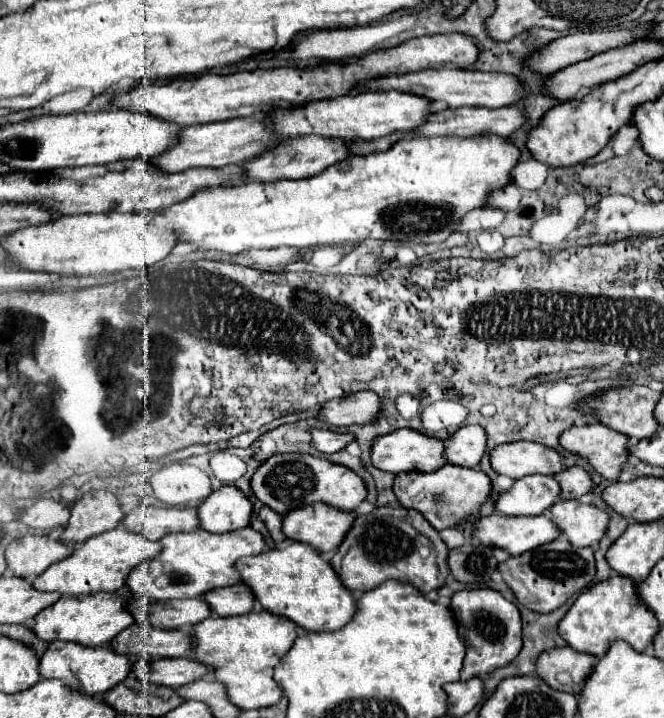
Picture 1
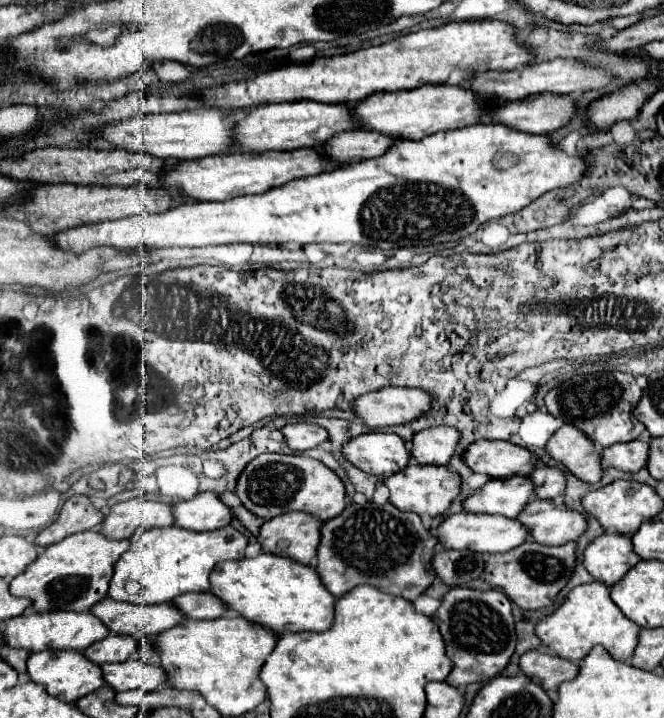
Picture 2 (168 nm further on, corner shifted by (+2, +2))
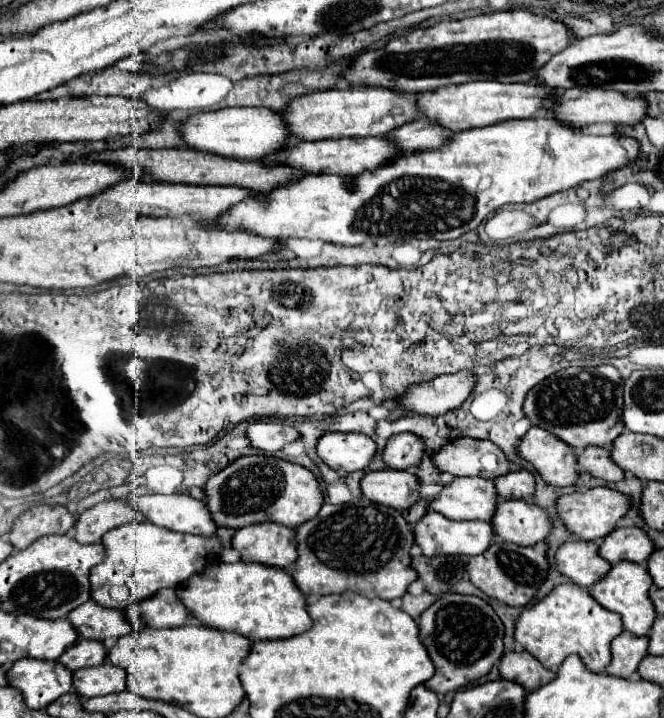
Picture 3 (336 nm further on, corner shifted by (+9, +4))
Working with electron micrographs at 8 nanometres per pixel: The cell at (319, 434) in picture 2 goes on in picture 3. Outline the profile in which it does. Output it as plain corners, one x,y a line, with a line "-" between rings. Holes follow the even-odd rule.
252,423
246,431
246,437
250,439
250,443
266,453
274,453
280,451
284,445
300,439
298,429
284,425
284,423

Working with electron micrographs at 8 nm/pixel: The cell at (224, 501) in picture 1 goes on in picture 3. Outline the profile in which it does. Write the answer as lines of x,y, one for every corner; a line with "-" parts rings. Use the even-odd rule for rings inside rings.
132,495
130,503
154,525
178,533
214,535
216,523
208,513
206,501
190,495

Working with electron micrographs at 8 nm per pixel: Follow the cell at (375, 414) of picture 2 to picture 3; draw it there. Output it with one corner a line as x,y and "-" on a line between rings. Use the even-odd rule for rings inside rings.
460,371
454,375
440,375
432,381
426,383
416,383
414,387
410,387
410,391
406,391
406,395
400,395
396,401
400,405
402,411
408,413
418,413
418,415
442,415
446,411
452,411
456,407
460,407
464,403
464,399
472,393
476,385
476,377
468,371

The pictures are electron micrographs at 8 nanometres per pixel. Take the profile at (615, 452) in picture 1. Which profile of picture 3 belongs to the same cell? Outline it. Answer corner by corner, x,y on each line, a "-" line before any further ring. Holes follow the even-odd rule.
530,427
518,445
518,453
530,461
542,479
554,487
568,487
580,479
576,453
568,443
542,427

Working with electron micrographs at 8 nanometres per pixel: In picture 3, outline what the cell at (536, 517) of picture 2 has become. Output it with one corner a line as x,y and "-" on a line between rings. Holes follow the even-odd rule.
522,499
500,501
492,517
492,523
498,537
518,545
540,543
552,531
550,513
534,501

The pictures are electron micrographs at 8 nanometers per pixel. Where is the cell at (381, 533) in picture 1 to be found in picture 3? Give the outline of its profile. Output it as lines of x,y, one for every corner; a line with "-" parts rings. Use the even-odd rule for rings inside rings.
360,499
358,503
324,503
320,513
298,527
298,561
292,577
308,597
356,591
366,597
392,601
404,597
408,585
418,579
410,567
414,533
400,511

